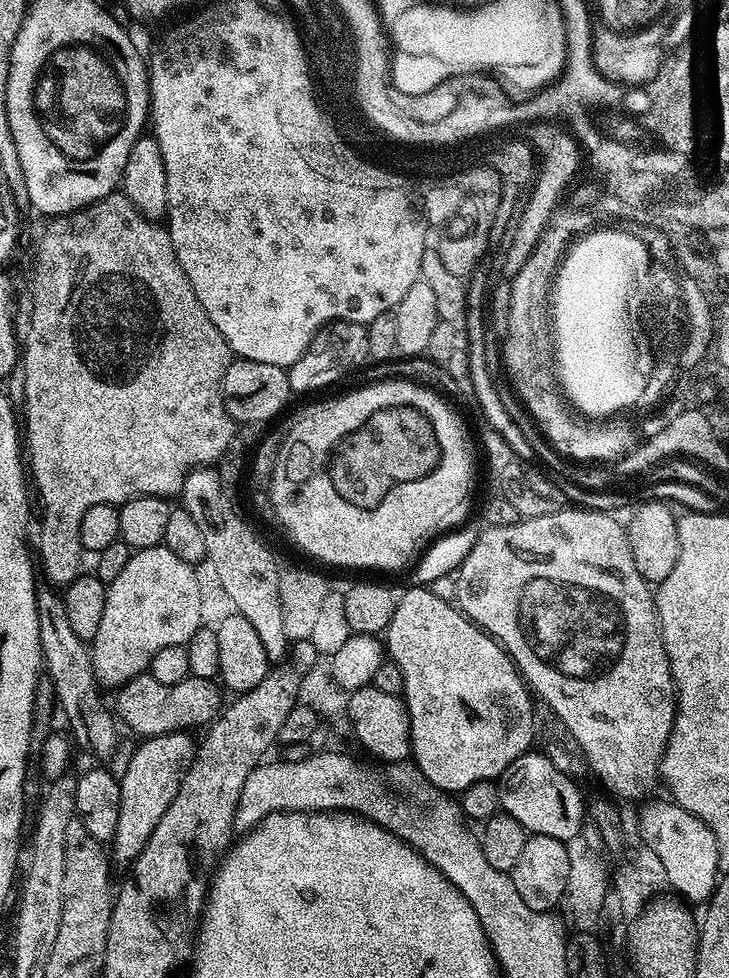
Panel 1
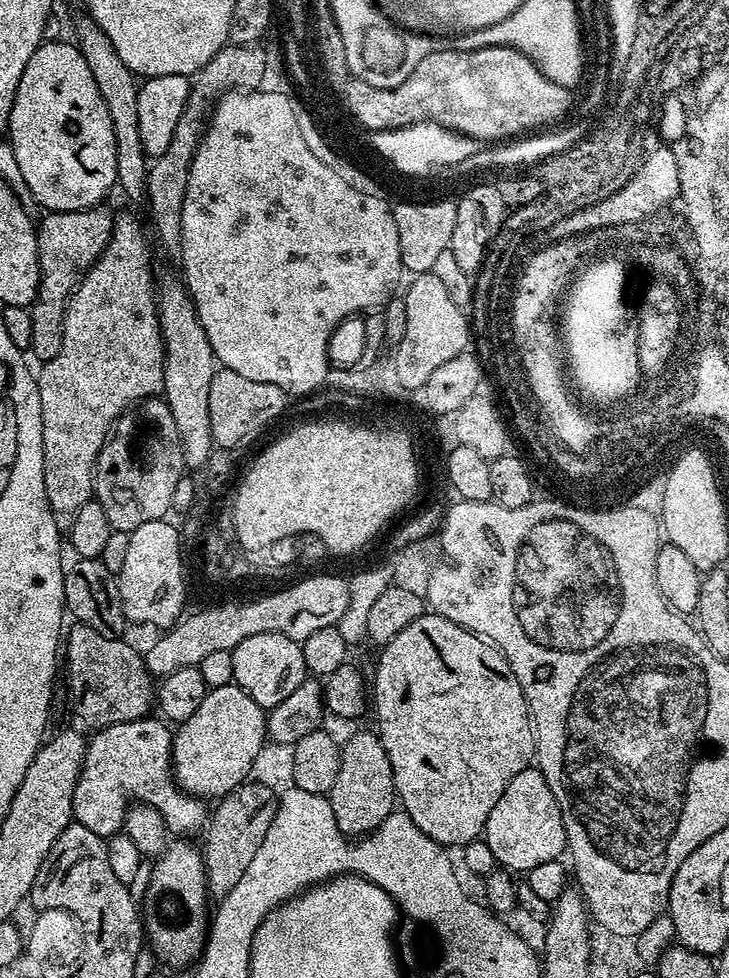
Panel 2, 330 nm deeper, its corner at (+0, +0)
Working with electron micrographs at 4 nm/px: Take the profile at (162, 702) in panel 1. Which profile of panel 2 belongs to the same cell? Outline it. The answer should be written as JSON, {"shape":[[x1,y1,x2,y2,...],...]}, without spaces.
{"shape":[[75,623,64,640,68,656,68,690,77,716,91,729,99,730,110,725,129,724,143,719,154,704,154,680,144,664,143,655,128,645,122,638,99,635,82,623]]}

